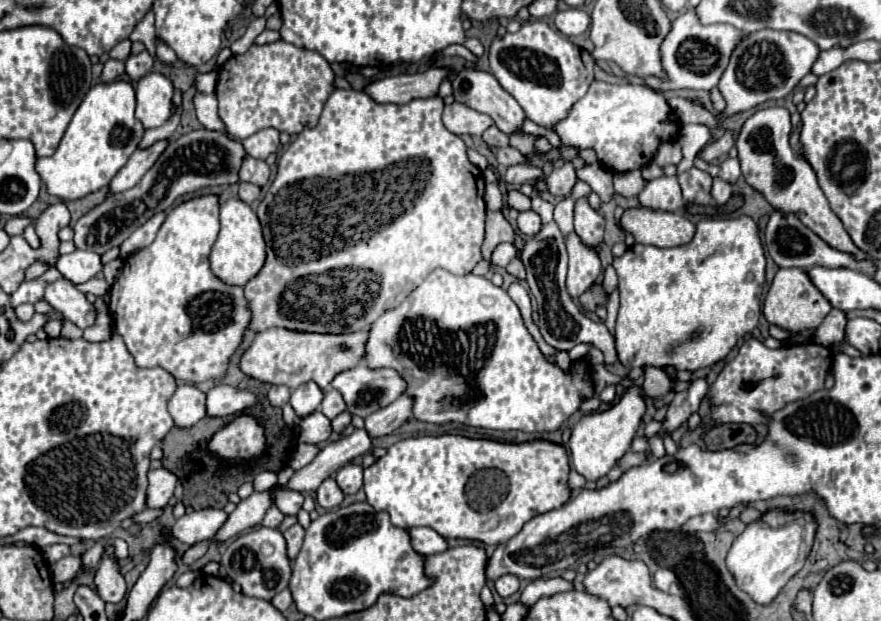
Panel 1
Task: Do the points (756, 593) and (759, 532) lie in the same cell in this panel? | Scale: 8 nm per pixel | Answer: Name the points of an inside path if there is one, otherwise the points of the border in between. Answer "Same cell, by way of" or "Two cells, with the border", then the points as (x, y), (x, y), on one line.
Same cell, by way of (761, 559)

